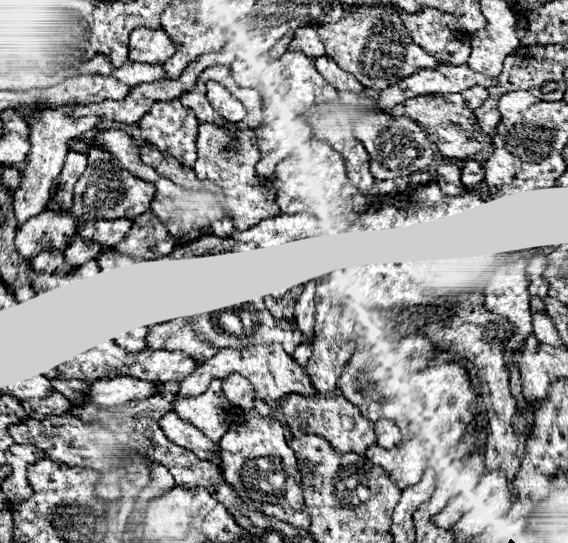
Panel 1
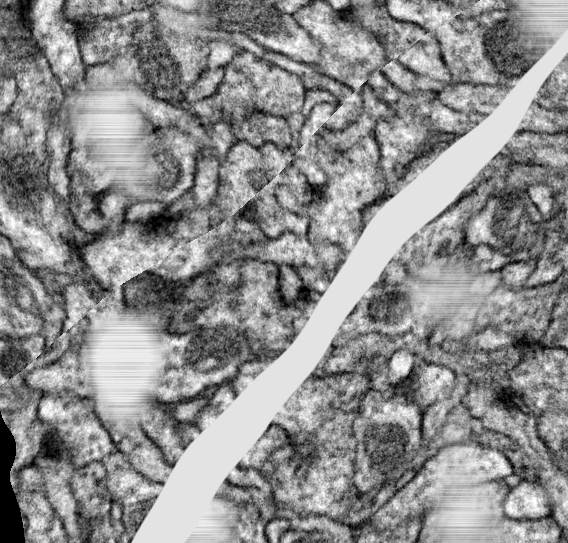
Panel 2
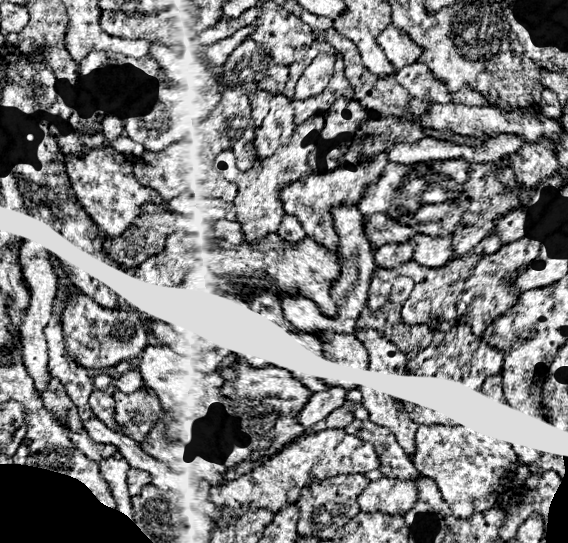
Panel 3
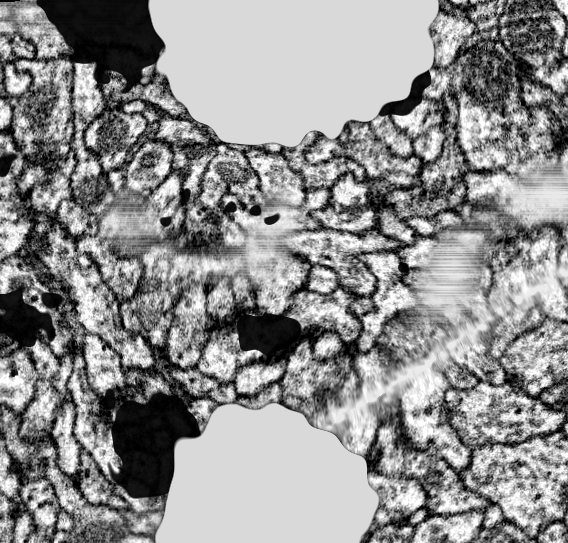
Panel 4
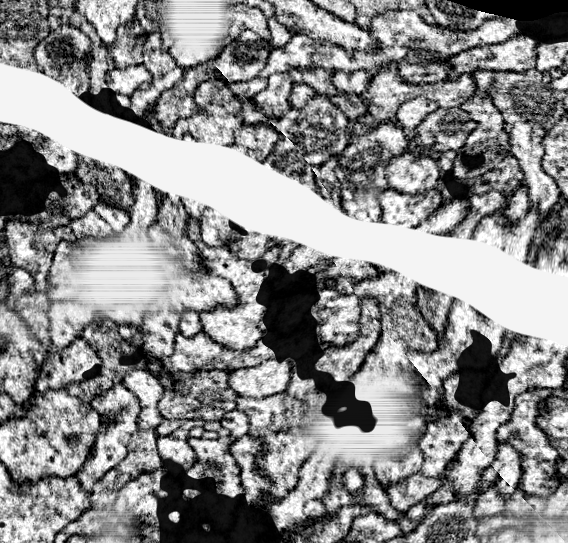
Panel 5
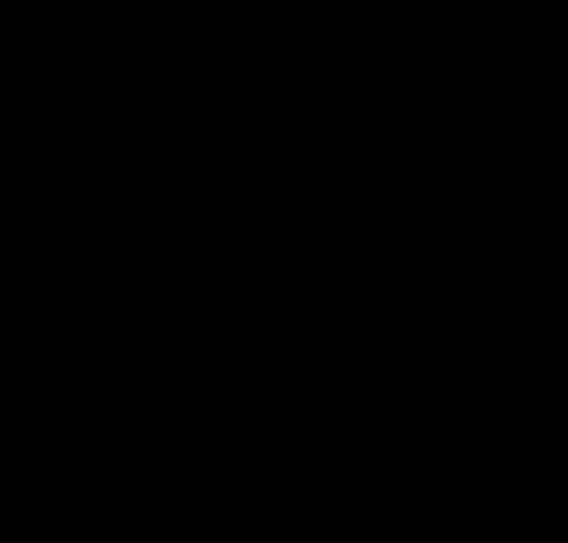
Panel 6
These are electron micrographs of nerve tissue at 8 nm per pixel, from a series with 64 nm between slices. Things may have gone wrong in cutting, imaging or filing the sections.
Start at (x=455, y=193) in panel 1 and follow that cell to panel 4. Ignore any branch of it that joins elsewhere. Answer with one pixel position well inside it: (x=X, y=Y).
(x=116, y=178)

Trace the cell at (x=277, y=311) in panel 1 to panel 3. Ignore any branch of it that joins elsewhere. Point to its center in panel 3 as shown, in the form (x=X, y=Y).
(x=228, y=231)

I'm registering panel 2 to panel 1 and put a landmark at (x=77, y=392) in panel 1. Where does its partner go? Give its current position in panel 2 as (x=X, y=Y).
(x=528, y=329)

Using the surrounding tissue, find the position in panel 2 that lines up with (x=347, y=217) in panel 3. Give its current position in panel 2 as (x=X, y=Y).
(x=454, y=252)

